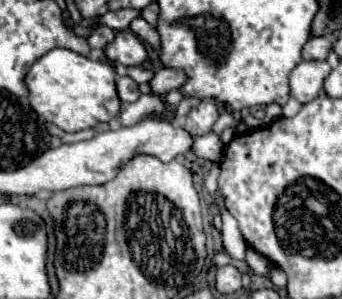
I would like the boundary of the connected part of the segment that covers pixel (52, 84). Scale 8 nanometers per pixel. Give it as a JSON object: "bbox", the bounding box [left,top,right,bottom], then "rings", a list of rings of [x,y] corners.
{"bbox":[26,47,120,131],"rings":[[[56,47],[42,55],[26,73],[30,107],[46,121],[64,131],[90,129],[100,121],[112,121],[120,111],[120,99],[114,83],[114,67],[108,61],[92,61],[70,49]]]}

